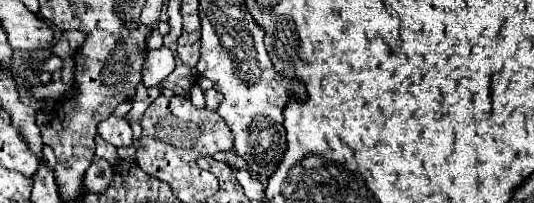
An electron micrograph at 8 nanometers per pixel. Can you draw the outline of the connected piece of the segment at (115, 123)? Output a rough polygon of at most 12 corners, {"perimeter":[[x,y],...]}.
{"perimeter":[[115,115],[99,125],[99,135],[115,147],[133,145],[127,119]]}

